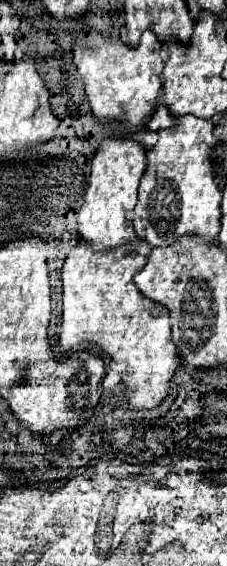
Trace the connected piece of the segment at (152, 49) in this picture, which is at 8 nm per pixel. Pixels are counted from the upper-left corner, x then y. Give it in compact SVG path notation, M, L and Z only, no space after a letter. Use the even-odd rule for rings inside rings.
M148 27L142 33L142 41L132 47L128 43L124 45L108 45L108 35L96 33L96 31L76 31L74 37L74 63L78 71L82 73L84 89L92 107L92 113L98 117L98 121L130 121L132 125L140 125L146 115L154 111L158 105L156 95L162 85L162 69L164 61L160 57L162 43L154 35L154 31ZM92 39L94 45L88 45L86 41Z

